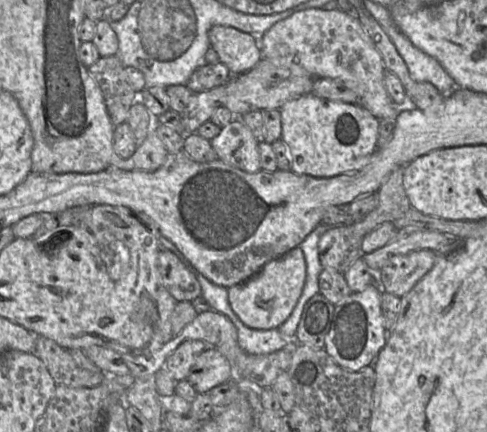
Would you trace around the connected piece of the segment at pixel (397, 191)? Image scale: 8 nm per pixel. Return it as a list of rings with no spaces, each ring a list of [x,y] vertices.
[[[403,167],[390,173],[377,191],[378,205],[361,221],[353,223],[353,229],[364,237],[379,225],[403,217],[411,205],[403,185]]]

